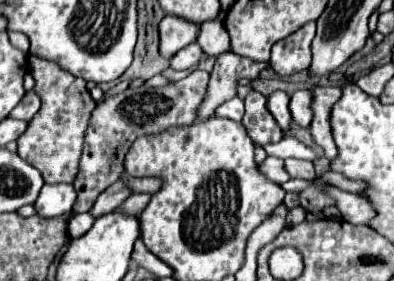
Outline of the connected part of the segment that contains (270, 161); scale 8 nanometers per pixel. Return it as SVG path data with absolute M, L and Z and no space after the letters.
M267 157L265 163L259 165L259 169L263 169L263 173L265 173L273 183L285 183L285 179L289 179L289 173L285 171L283 159Z

